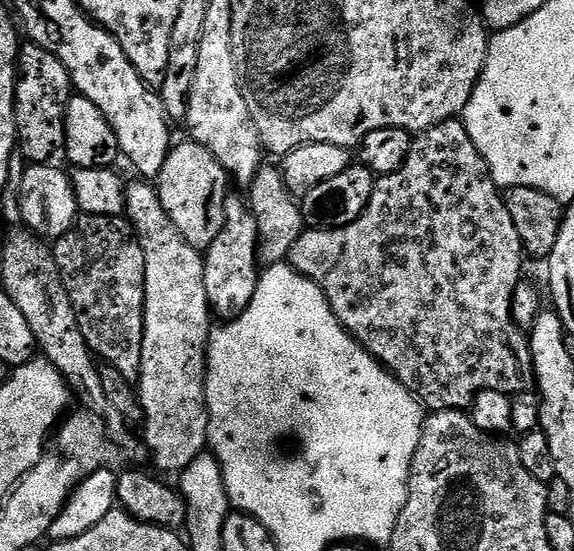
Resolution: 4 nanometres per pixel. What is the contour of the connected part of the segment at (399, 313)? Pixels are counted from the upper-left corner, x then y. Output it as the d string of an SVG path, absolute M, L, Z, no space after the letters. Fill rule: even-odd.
M462 120L446 121L429 127L423 133L414 134L409 155L397 171L384 173L375 182L375 190L369 199L369 207L353 223L336 229L304 228L301 239L293 243L287 261L301 275L315 281L329 299L331 310L348 333L366 349L369 355L379 360L406 389L416 394L428 410L466 410L481 392L493 391L508 395L530 393L536 388L535 368L531 358L531 343L528 334L516 325L511 304L513 291L517 291L523 273L525 252L521 236L513 225L504 194L487 170L487 160L477 151L473 139L467 134Z

